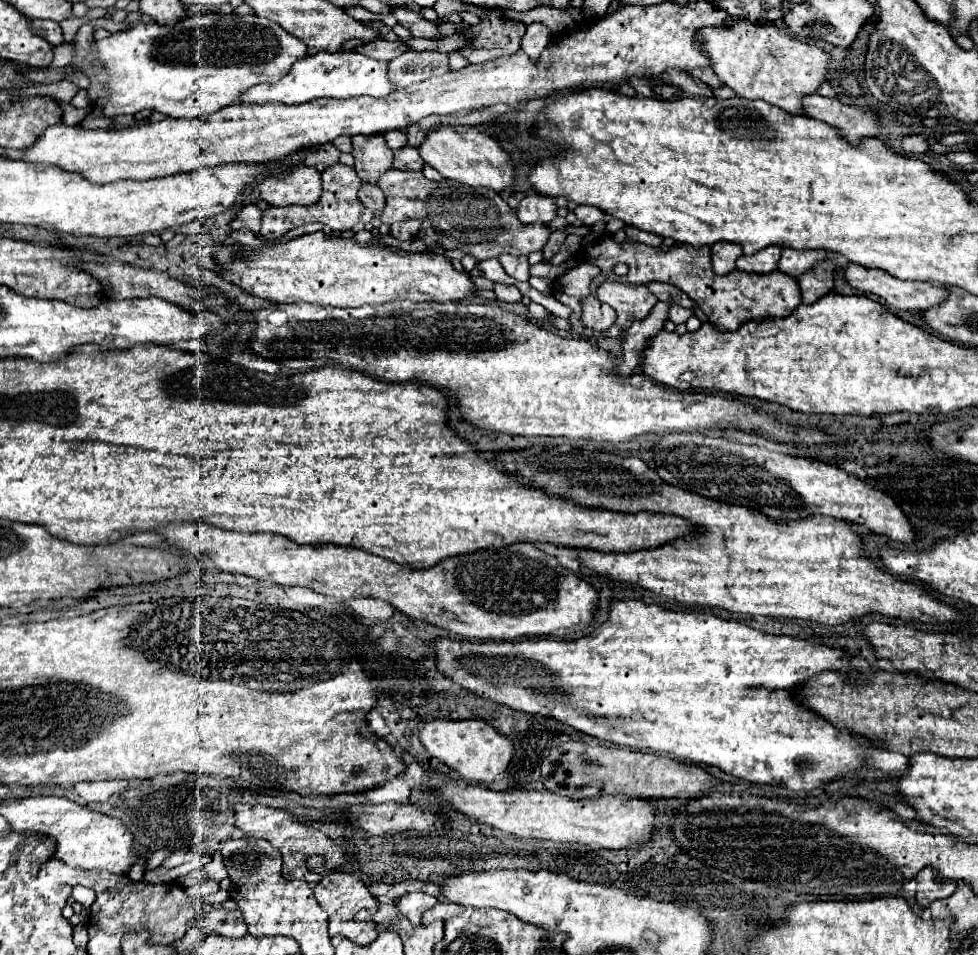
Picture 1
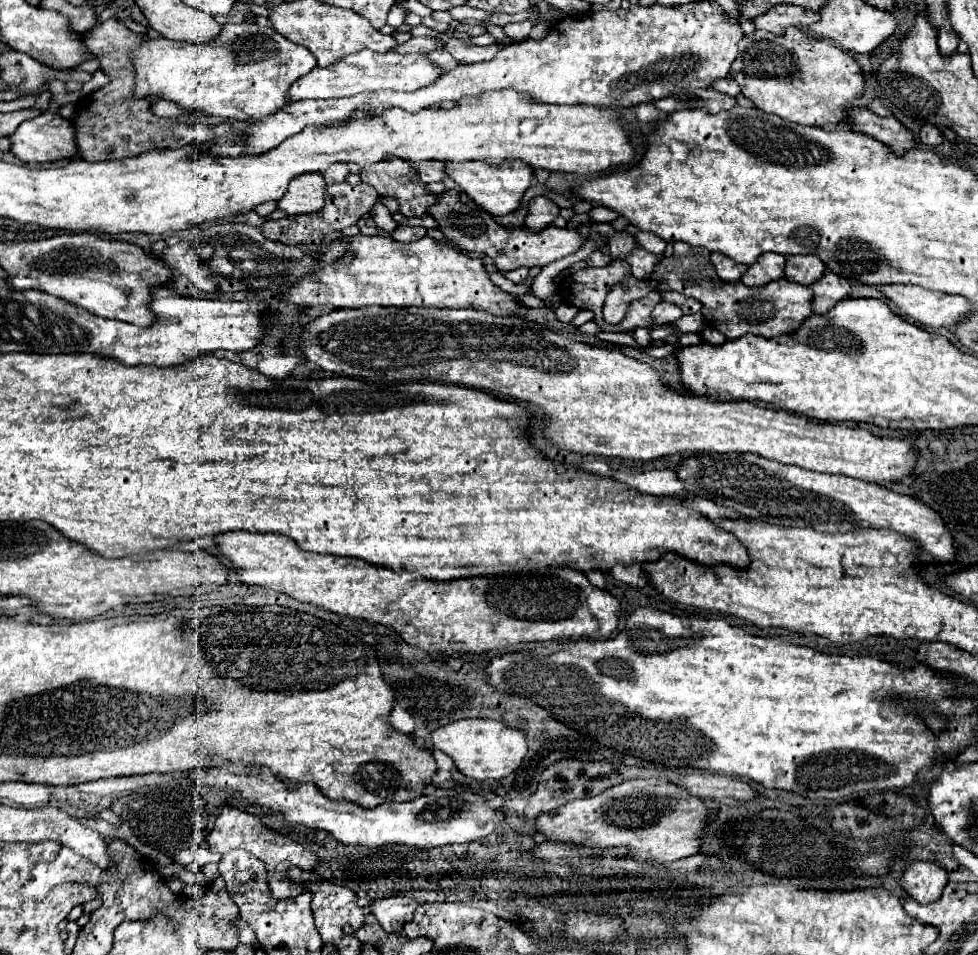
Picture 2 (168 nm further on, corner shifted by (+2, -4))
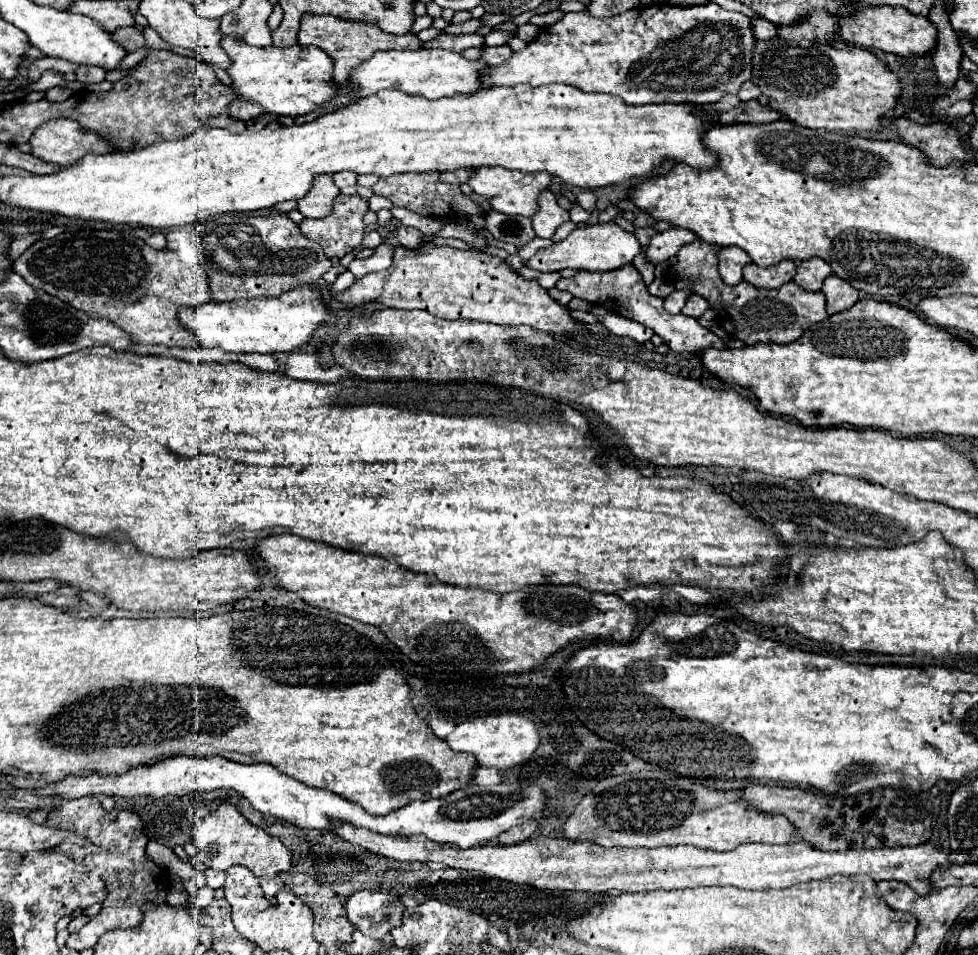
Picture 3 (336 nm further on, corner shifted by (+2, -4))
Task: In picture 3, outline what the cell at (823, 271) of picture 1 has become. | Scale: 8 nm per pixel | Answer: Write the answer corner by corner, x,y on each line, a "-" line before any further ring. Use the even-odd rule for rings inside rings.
828,276
824,280
824,288
822,292
826,294
826,302
828,302
828,314
838,314
848,310
850,306
856,304
856,300
860,298
860,292
856,288
852,288
846,280
838,278
838,276

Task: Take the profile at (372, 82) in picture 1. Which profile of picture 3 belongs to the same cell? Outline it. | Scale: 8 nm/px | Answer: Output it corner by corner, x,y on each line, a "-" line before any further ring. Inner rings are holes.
416,50
416,52
376,52
366,64
360,64
350,74
352,92
360,98
376,94
378,90
390,88
400,90
406,94
422,94
426,98
440,98
440,96
456,96
456,94
474,94
480,92
484,86
480,82
480,76
488,68
484,60
466,60
458,52
446,52
446,50

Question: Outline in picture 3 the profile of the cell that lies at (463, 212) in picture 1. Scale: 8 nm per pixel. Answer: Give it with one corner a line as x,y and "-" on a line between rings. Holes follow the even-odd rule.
608,222
608,224
596,224
596,226
572,230
572,234
566,240
552,244
550,248
538,250
528,260
528,266
540,272
554,272
562,268
574,268
574,270
586,270
586,272
608,272
624,264
632,264
634,258
640,254
640,250
642,250
642,244
632,232
622,230
614,222

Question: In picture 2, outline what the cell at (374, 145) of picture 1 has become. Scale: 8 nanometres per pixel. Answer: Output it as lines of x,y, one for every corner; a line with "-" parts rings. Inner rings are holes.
380,160
370,168
362,168
360,178
374,186
380,196
394,196
404,216
422,216
436,202
436,194
426,190
424,182
404,160

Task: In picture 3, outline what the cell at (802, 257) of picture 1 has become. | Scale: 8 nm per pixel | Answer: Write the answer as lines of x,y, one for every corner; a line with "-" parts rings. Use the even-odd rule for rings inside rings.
810,258
798,264
798,274
794,276
794,282
808,292
818,292
830,274
832,268
828,262
824,262
822,258

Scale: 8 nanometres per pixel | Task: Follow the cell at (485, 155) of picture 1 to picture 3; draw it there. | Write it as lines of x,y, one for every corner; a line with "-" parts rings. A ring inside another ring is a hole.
478,168
470,176
468,184
476,194
482,194
486,198
492,198
490,206
496,212
502,214
520,214
520,216
534,216
538,210
538,196
542,190
546,190
552,184
552,176
548,172
538,174
526,174
518,170
506,170
506,168

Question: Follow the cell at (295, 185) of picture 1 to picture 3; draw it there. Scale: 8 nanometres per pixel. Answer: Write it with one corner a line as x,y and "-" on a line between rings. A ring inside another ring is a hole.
316,176
312,190
298,200
298,210
306,218
324,218
332,212
338,194
340,188
334,184
332,176

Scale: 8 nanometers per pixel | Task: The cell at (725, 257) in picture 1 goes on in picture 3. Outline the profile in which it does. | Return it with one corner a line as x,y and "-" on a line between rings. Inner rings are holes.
730,246
730,248
722,248
720,254
718,254
718,268
720,268
720,276
726,284
738,284
742,282
742,268
746,264
750,264
750,256
736,248
736,246

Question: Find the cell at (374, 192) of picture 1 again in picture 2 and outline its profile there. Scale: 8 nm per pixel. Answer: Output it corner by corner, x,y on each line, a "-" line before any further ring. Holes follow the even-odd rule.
376,202
376,204
374,204
374,208
370,210
370,216
372,216
372,220
376,222
376,226
382,228
384,232
392,232
392,230
396,228
396,222
392,220
388,208
386,208
382,202

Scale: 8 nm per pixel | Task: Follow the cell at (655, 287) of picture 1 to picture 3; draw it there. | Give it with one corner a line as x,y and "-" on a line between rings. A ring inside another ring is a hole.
694,294
694,296
690,296
690,300
686,302
686,306
682,308
682,314
692,316
692,318
700,318
708,308
710,308
710,306
708,306
708,300
702,298
702,296
698,296
698,294

